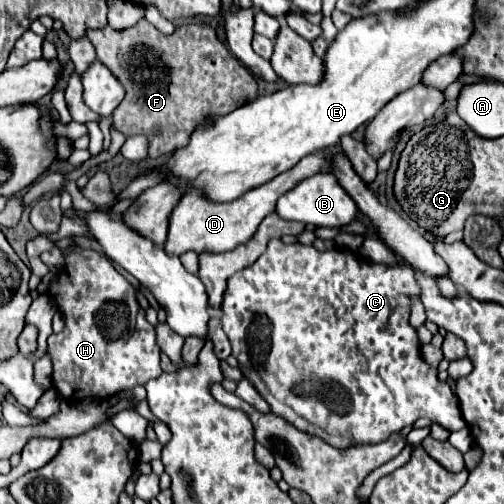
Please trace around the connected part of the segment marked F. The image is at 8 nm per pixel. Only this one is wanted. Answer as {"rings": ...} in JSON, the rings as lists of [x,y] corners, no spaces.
{"rings":[[[141,18],[135,26],[125,30],[111,30],[107,24],[101,30],[89,30],[89,42],[97,50],[97,58],[113,72],[113,76],[125,88],[125,98],[113,112],[113,126],[125,136],[143,134],[149,140],[149,156],[159,158],[171,154],[189,142],[189,136],[199,122],[209,114],[227,114],[245,102],[257,98],[255,76],[231,56],[229,48],[217,38],[211,24],[183,24],[177,26],[171,36],[159,32],[147,18]]]}

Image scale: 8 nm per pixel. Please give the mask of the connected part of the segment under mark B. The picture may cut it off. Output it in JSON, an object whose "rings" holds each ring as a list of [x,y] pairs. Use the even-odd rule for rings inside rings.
{"rings":[[[313,174],[313,178],[305,178],[297,188],[285,192],[279,198],[275,212],[285,220],[305,222],[309,226],[343,226],[355,218],[357,206],[333,174]]]}

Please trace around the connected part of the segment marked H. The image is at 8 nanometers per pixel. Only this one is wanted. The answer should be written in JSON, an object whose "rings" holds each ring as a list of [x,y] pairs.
{"rings":[[[73,248],[65,254],[65,268],[59,274],[59,282],[49,290],[49,296],[55,300],[65,318],[65,328],[59,334],[49,336],[47,354],[53,362],[53,386],[63,398],[89,398],[89,396],[113,396],[117,392],[129,390],[137,384],[147,384],[153,378],[161,376],[159,368],[159,346],[155,340],[155,328],[147,322],[145,310],[135,300],[135,288],[103,258],[99,252]]]}

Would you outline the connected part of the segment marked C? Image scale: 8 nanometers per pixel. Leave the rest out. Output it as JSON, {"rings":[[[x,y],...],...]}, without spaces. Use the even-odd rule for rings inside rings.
{"rings":[[[279,238],[269,240],[265,254],[253,262],[253,266],[247,266],[245,270],[239,270],[229,278],[229,286],[225,290],[223,298],[223,330],[231,340],[233,356],[239,360],[239,368],[243,376],[257,388],[257,392],[271,404],[273,414],[285,418],[289,424],[293,424],[299,430],[305,430],[309,434],[315,434],[329,442],[335,448],[347,448],[353,444],[365,444],[365,442],[381,442],[389,438],[393,432],[399,432],[401,428],[413,424],[417,418],[425,416],[431,422],[441,424],[449,432],[461,430],[467,426],[465,418],[461,418],[461,408],[457,402],[457,396],[451,392],[447,382],[439,382],[437,368],[431,368],[421,358],[421,344],[417,330],[409,324],[409,296],[417,294],[417,282],[413,278],[413,270],[407,266],[385,266],[369,262],[367,258],[361,258],[355,252],[349,250],[325,250],[319,252],[313,246],[303,244],[285,244]]]}

